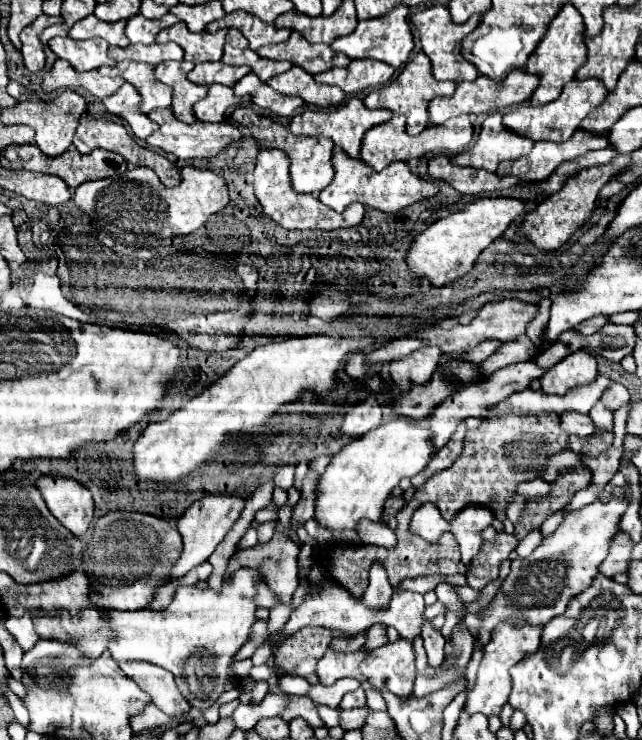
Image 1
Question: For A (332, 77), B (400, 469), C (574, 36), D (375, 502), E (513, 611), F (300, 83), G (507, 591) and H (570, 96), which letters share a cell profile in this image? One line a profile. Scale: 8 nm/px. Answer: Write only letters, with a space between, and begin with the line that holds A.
A
B D
C
E G
F
H

